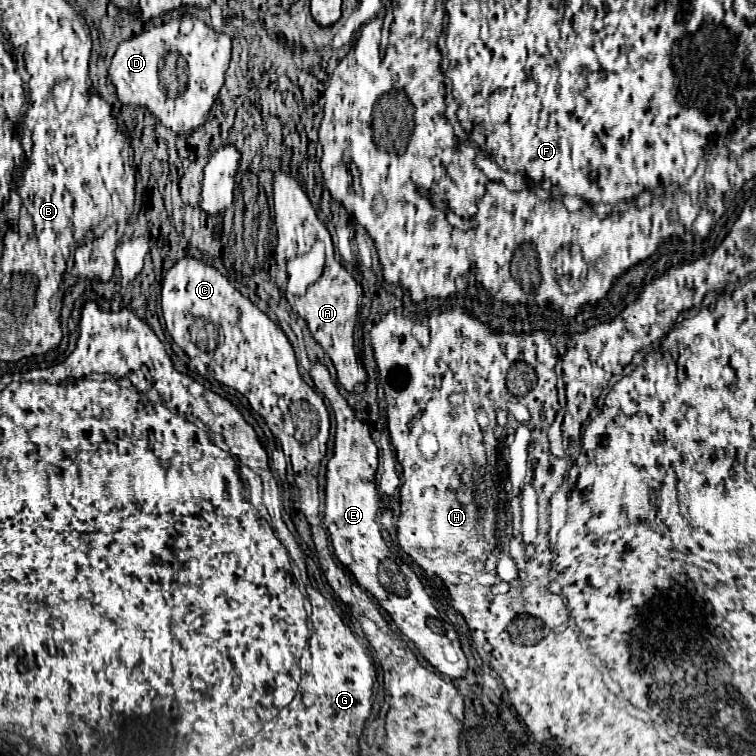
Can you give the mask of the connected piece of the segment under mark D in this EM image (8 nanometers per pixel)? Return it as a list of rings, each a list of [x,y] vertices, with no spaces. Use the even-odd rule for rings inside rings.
[[[191,17],[191,31],[181,35],[179,19],[175,19],[175,21],[163,23],[163,25],[159,25],[159,27],[151,27],[151,29],[147,29],[147,31],[135,35],[135,37],[123,41],[123,43],[117,47],[115,55],[113,55],[113,61],[111,61],[111,67],[109,67],[109,77],[111,77],[111,81],[113,81],[115,89],[117,89],[117,97],[119,97],[119,101],[121,101],[123,105],[143,105],[143,107],[147,107],[155,117],[159,117],[165,127],[169,127],[169,129],[173,129],[175,133],[181,133],[181,135],[183,135],[183,133],[189,133],[189,131],[193,131],[195,127],[199,127],[199,125],[205,123],[205,115],[207,115],[207,111],[211,109],[211,105],[213,105],[213,101],[215,101],[219,89],[223,87],[223,81],[225,81],[223,75],[225,75],[225,71],[227,71],[229,59],[231,59],[231,39],[229,39],[225,33],[217,33],[217,31],[215,31],[213,27],[209,27],[205,21],[201,21],[201,19],[197,19],[197,17]],[[167,51],[177,51],[179,59],[177,59],[175,63],[169,61],[169,65],[165,65],[163,57],[165,57]],[[177,73],[181,73],[183,77],[189,75],[189,77],[187,77],[187,83],[185,83],[185,81],[173,81],[175,77],[179,77]]]

